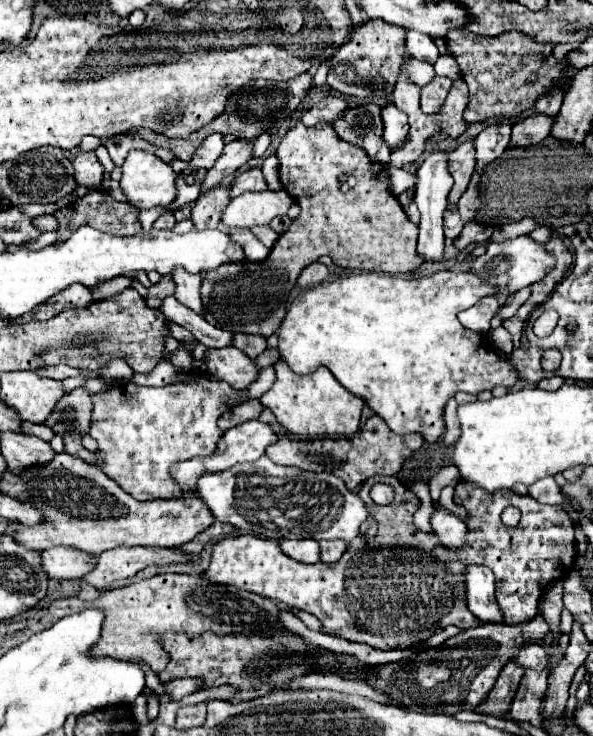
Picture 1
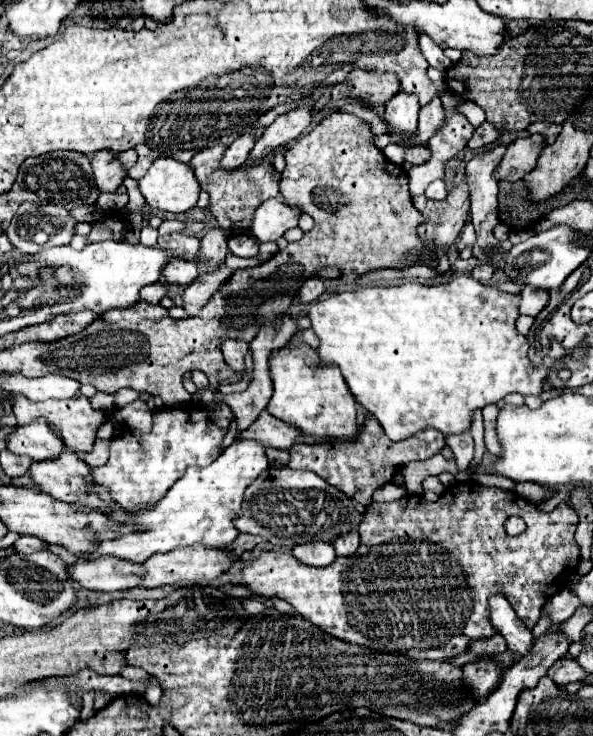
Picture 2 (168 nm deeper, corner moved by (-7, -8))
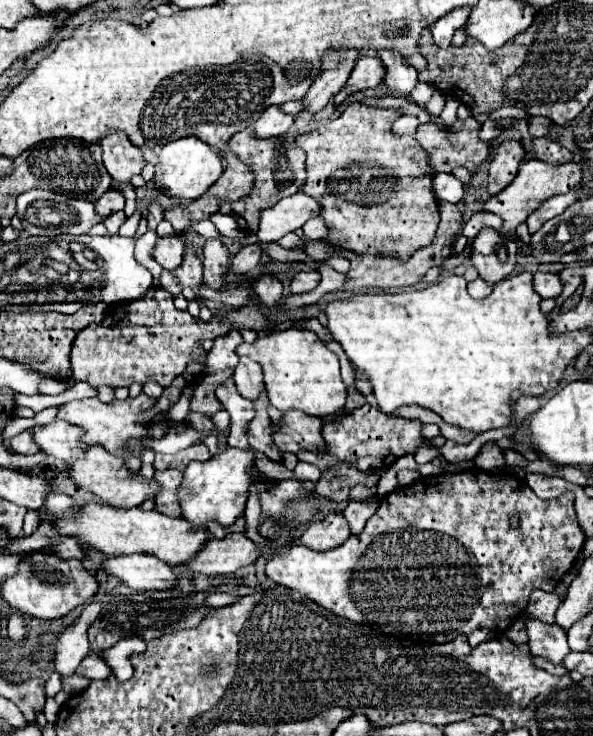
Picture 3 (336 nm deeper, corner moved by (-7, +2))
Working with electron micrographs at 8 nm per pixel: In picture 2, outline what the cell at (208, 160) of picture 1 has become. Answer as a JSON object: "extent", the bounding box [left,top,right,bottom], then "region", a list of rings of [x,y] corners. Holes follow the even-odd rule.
{"extent":[221,130,257,168],"region":[[[255,130],[245,132],[243,136],[239,136],[223,154],[221,158],[221,168],[239,168],[245,164],[245,160],[249,158],[249,152],[253,150],[253,144],[257,142],[255,138]]]}

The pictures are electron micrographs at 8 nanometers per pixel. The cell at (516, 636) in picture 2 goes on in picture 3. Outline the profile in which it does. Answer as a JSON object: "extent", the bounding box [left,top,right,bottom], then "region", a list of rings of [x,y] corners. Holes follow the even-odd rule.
{"extent":[525,620,569,664],"region":[[[537,620],[525,622],[529,636],[529,648],[533,656],[545,656],[555,664],[561,664],[565,654],[569,654],[567,634],[557,624],[543,624]]]}

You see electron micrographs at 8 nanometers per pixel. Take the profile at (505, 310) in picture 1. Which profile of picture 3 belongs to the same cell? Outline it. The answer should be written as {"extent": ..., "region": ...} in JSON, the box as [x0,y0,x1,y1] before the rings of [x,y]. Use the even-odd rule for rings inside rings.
{"extent":[533,272,561,298],"region":[[[535,272],[533,288],[541,298],[557,298],[561,294],[561,282],[557,274],[551,272]]]}

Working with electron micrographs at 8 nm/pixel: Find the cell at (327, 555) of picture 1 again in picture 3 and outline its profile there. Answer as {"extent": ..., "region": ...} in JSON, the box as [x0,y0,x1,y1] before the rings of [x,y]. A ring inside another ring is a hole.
{"extent":[343,502,377,534],"region":[[[349,502],[343,510],[343,516],[347,518],[347,524],[353,534],[359,534],[367,522],[367,518],[377,510],[377,504],[363,504],[363,502]]]}

